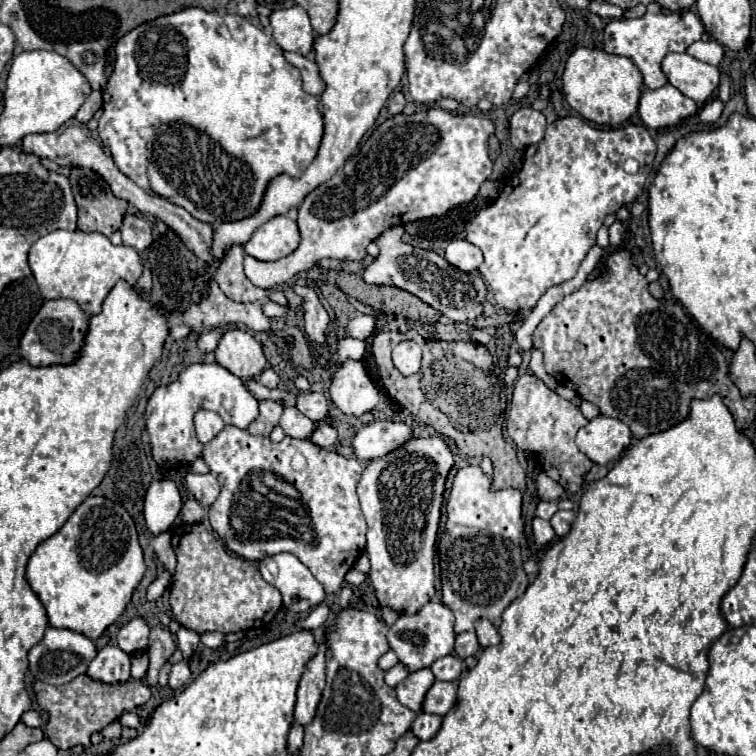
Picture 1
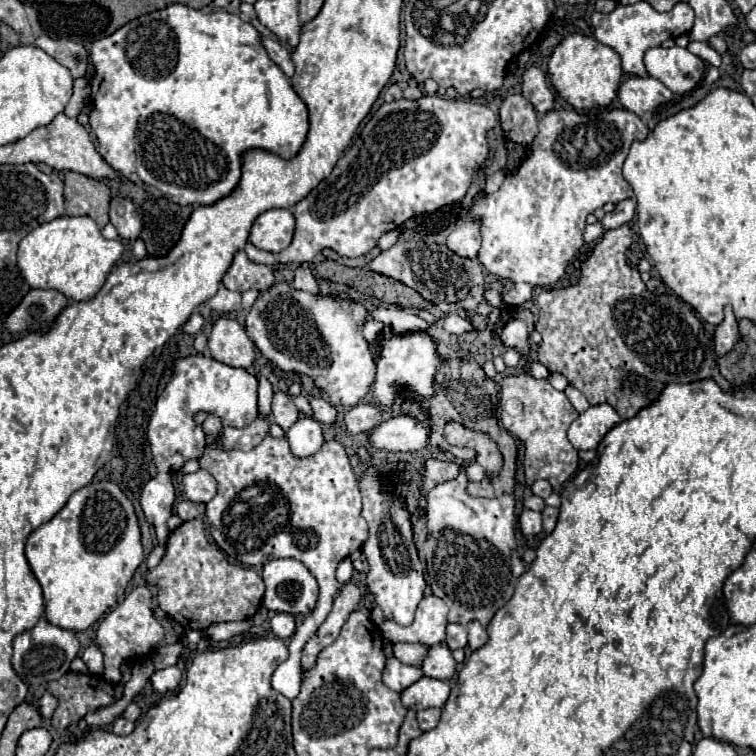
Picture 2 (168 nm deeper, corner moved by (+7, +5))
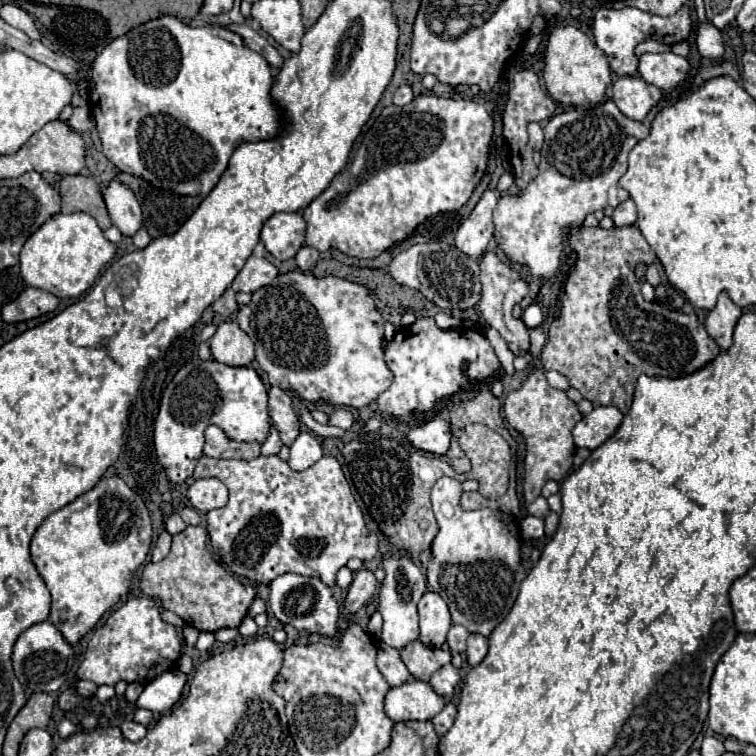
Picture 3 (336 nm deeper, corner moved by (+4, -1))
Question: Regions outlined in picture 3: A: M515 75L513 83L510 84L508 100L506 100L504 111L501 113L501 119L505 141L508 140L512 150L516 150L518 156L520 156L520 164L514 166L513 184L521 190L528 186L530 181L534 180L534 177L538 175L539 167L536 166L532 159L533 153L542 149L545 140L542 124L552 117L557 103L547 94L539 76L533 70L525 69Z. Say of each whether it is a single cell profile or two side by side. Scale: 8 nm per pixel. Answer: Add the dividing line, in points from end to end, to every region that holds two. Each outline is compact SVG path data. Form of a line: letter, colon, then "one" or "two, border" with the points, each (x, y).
A: two, border (541, 124), (532, 121), (526, 127), (528, 144), (535, 150)

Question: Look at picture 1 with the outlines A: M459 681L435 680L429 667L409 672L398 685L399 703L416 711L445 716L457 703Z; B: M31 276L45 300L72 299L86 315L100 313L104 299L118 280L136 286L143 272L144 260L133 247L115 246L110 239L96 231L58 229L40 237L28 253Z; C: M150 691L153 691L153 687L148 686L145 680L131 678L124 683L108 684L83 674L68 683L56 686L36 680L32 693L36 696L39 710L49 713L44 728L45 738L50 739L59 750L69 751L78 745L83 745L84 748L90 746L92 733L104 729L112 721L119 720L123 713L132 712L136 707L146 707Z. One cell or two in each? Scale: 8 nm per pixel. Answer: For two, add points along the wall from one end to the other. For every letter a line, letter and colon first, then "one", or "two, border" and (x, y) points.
A: two, border (434, 679), (423, 696), (420, 705), (421, 711)
B: one
C: one

